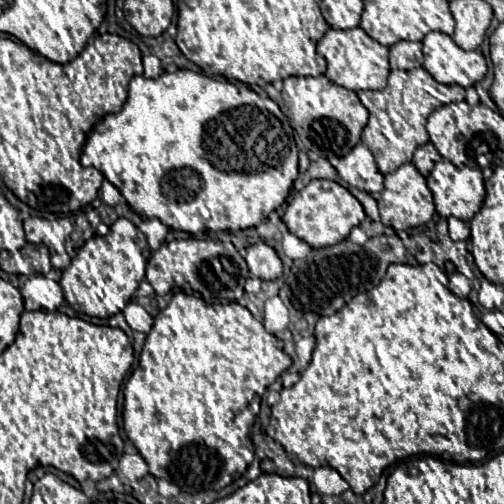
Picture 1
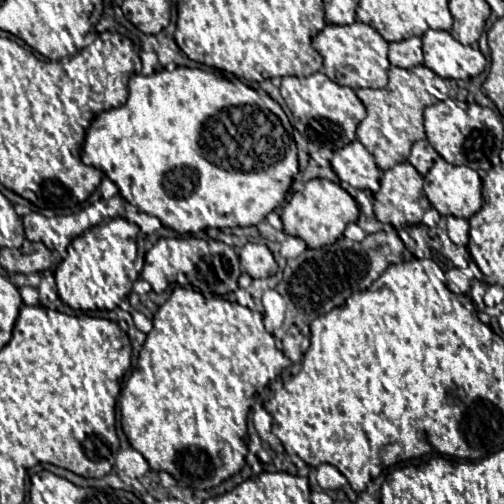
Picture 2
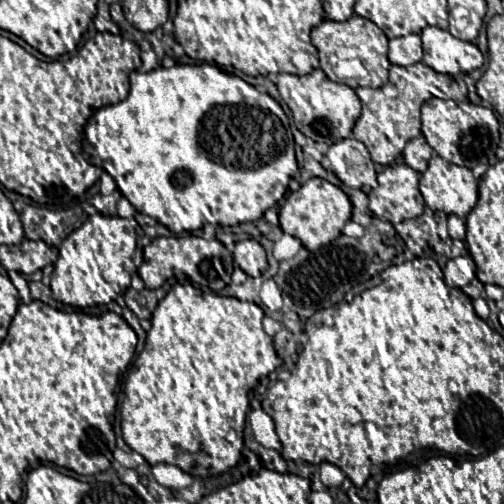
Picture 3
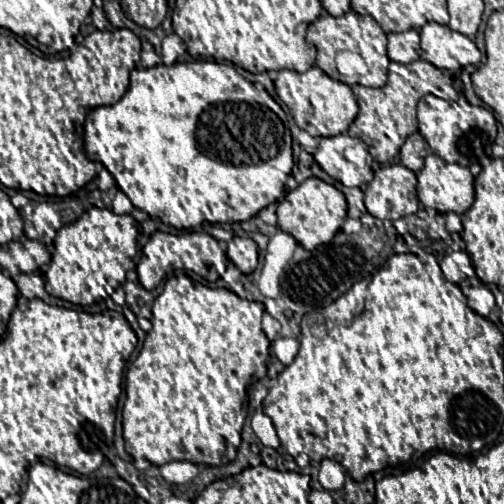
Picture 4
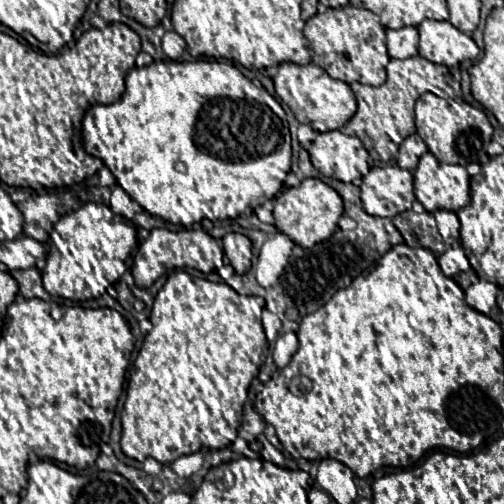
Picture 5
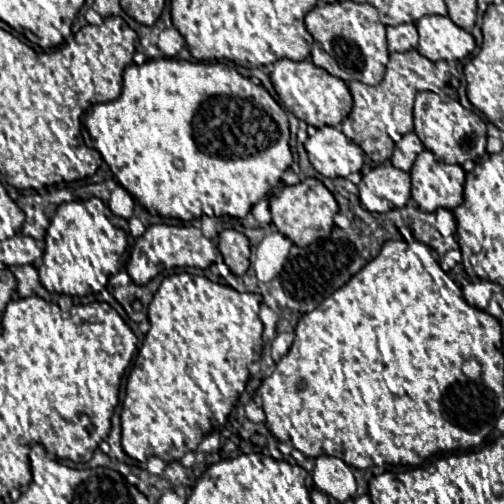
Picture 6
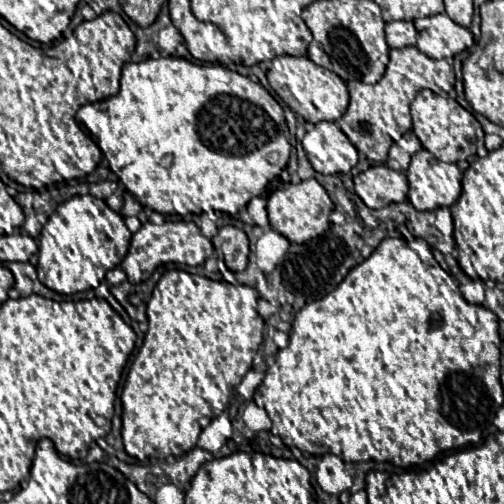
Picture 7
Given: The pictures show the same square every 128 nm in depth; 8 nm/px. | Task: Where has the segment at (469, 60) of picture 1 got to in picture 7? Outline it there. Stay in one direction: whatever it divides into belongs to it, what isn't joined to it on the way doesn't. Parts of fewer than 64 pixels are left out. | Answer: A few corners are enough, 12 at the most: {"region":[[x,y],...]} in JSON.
{"region":[[446,14],[418,18],[418,50],[450,60],[474,46]]}

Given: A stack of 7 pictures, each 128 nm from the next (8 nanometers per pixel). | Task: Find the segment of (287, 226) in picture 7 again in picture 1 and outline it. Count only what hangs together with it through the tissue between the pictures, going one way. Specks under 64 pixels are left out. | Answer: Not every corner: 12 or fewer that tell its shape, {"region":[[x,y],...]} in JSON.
{"region":[[312,180],[282,220],[312,248],[346,240],[364,220],[338,182]]}

